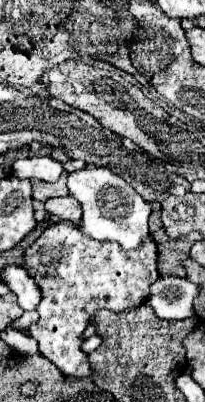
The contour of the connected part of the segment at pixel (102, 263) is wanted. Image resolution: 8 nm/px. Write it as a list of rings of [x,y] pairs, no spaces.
[[[57,222],[43,232],[43,236],[27,250],[25,256],[27,256],[25,268],[31,276],[35,276],[35,280],[41,284],[41,292],[43,292],[43,300],[37,306],[37,312],[39,312],[41,318],[39,318],[37,324],[33,324],[29,328],[29,334],[39,342],[39,352],[47,360],[51,360],[67,378],[73,378],[73,380],[93,378],[95,372],[91,370],[89,356],[81,350],[83,330],[89,324],[89,320],[103,308],[113,312],[122,312],[131,310],[131,308],[145,302],[147,292],[149,292],[149,284],[153,284],[159,278],[159,272],[157,272],[157,266],[155,266],[157,246],[155,246],[153,238],[149,236],[139,250],[125,252],[115,242],[93,240],[89,236],[83,236],[77,230],[77,226]]]

